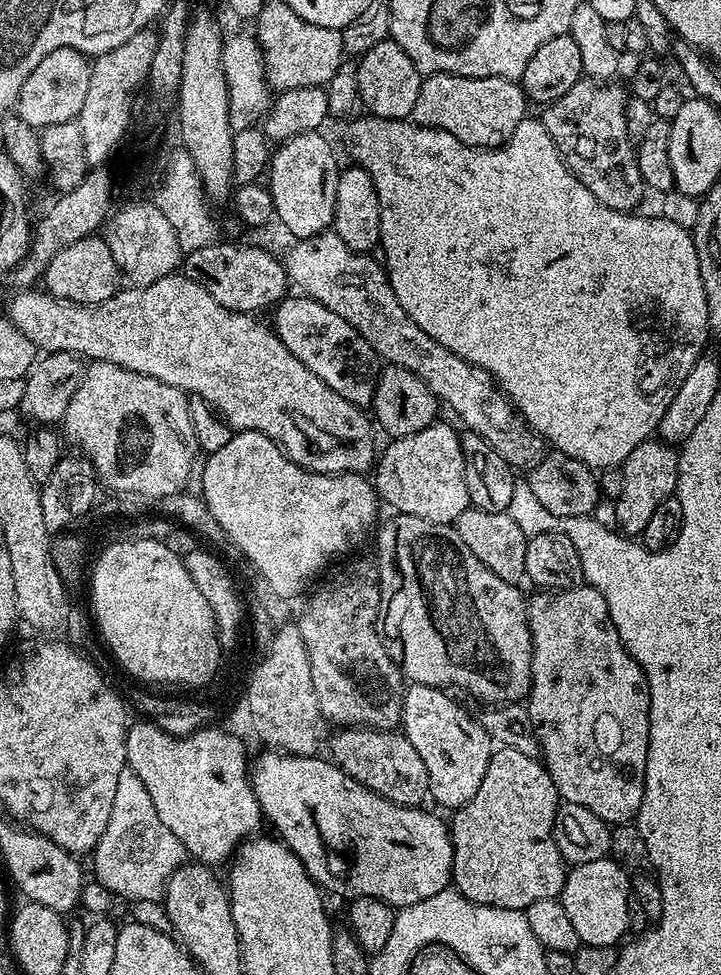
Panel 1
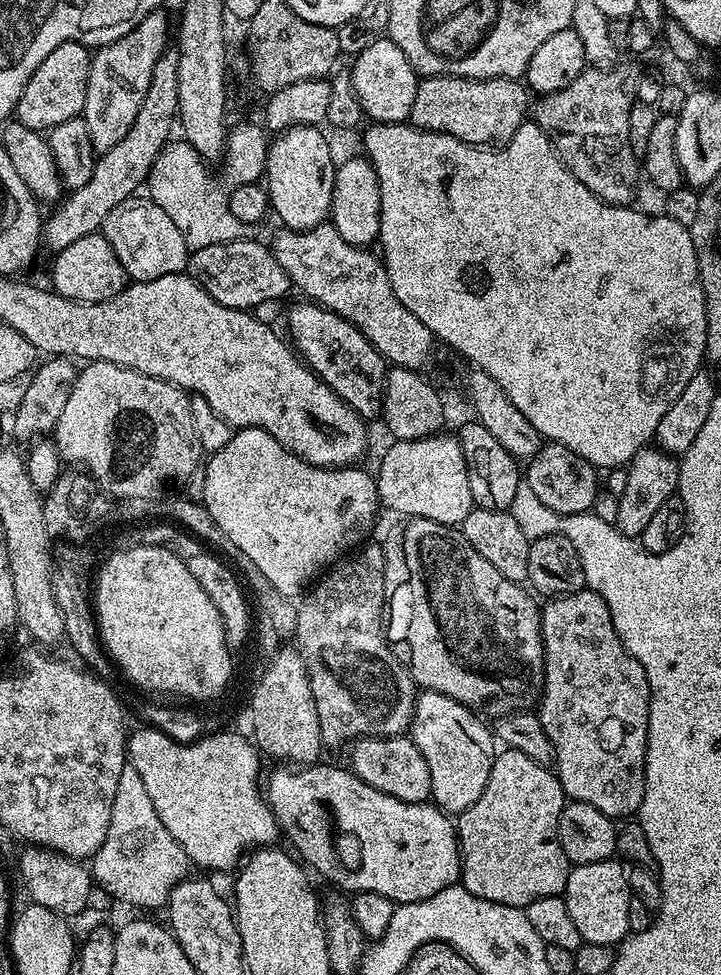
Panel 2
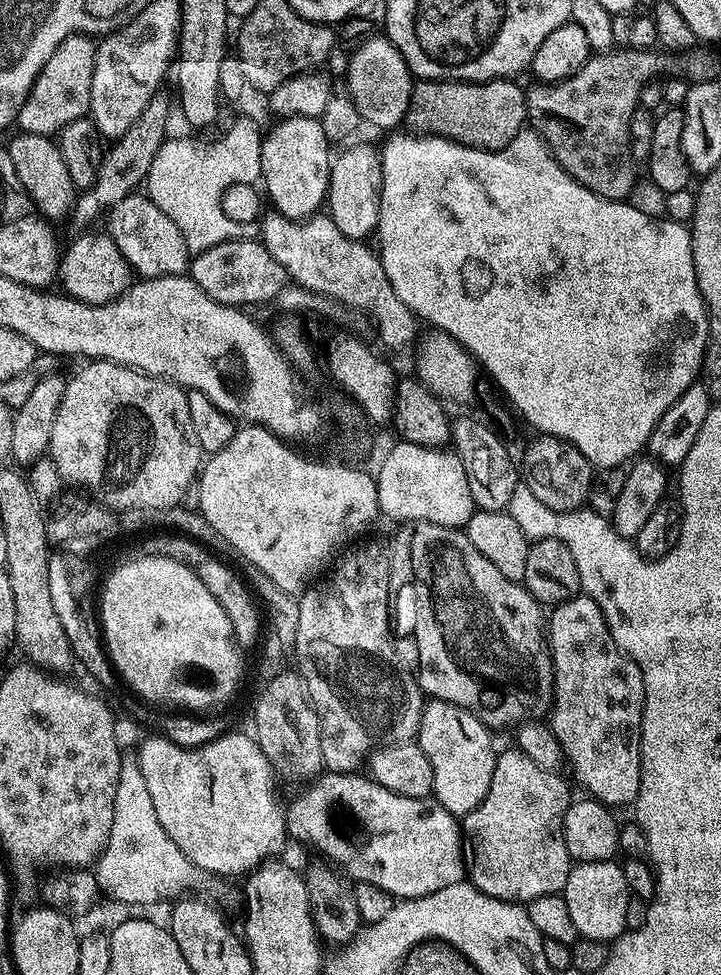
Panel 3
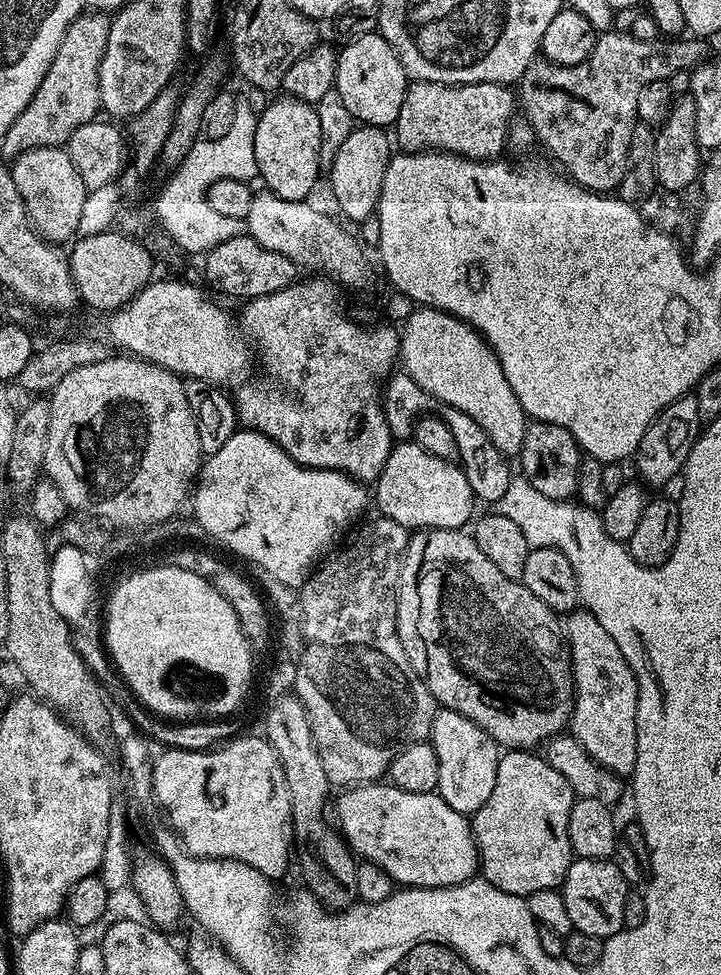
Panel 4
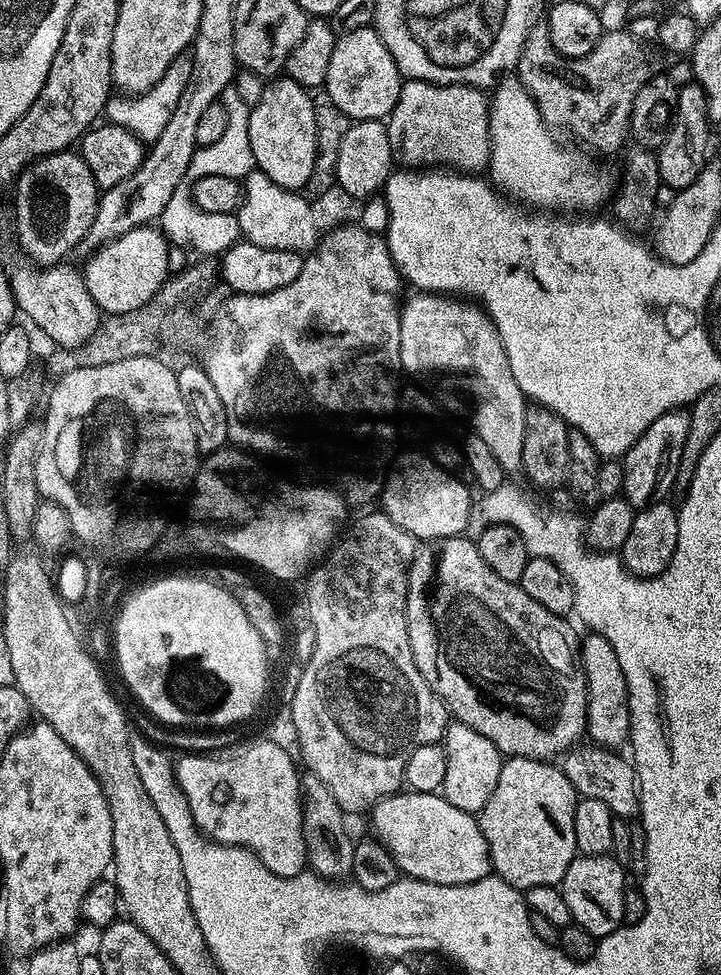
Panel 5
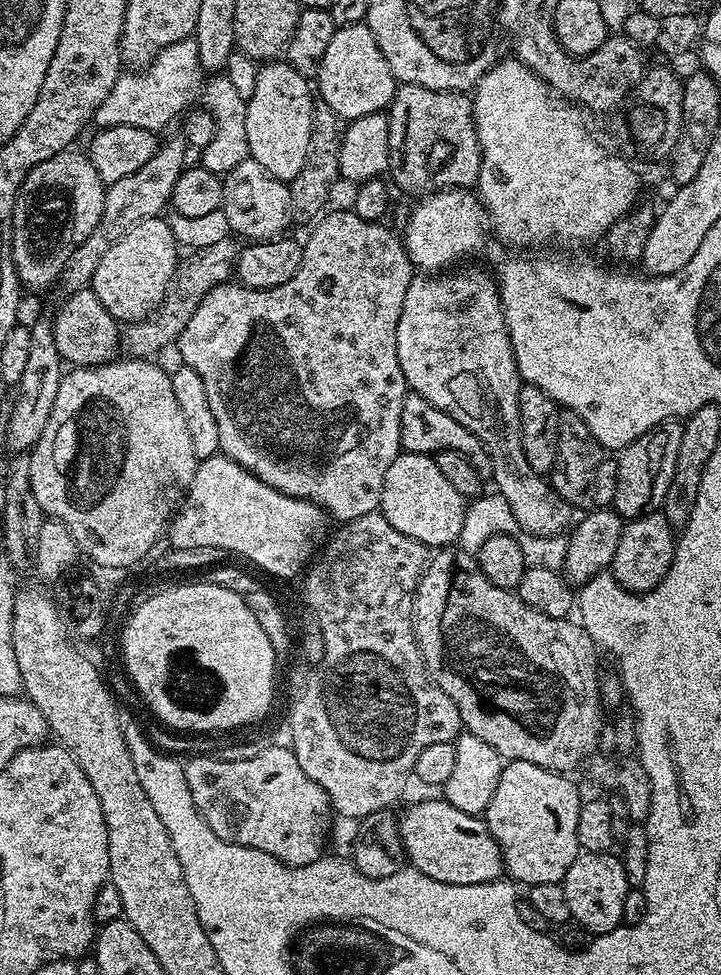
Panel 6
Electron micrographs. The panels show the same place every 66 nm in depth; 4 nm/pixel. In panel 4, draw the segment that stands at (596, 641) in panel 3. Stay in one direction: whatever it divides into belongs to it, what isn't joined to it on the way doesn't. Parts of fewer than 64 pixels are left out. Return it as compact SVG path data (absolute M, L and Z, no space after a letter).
M587 610L567 613L562 624L566 651L572 666L572 719L570 735L600 767L621 778L631 777L638 754L638 682L634 670L622 658L618 642Z

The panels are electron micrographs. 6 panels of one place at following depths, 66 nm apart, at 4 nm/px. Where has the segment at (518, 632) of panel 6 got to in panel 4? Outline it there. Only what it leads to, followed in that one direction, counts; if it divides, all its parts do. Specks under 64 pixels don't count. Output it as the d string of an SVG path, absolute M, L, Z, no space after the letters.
M426 528L416 530L409 535L408 549L402 553L400 561L400 586L396 590L396 632L405 650L413 661L418 662L422 669L424 685L430 690L430 694L436 699L440 708L449 708L474 722L486 734L500 745L504 750L532 750L559 736L569 727L572 719L572 666L566 651L566 641L562 631L561 621L557 613L552 611L542 598L534 598L530 590L526 590L523 582L514 578L506 578L482 550L478 550L478 542L467 531L459 528Z

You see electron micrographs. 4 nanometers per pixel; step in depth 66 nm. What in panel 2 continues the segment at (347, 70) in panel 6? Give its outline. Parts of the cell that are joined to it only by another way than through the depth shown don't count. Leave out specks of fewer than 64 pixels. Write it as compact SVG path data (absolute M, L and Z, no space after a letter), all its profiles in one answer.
M381 38L374 42L374 46L366 46L366 50L359 52L351 64L352 89L369 121L402 124L411 117L418 74L393 40Z

